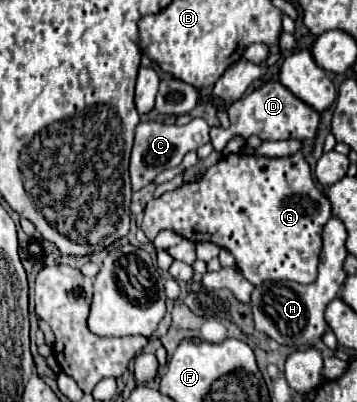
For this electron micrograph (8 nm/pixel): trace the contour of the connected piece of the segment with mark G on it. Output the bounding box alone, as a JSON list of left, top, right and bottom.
[142,151,332,285]

